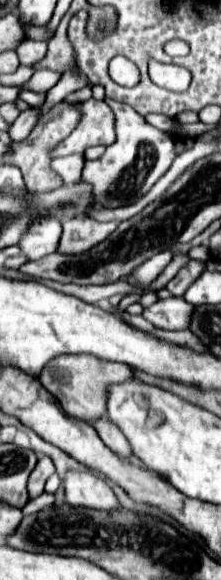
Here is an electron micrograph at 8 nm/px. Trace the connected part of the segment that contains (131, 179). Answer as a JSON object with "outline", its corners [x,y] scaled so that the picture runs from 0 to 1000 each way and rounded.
{"outline":[[[475,169],[475,176],[520,197],[529,241],[484,252],[457,272],[385,279],[367,314],[421,321],[412,341],[439,359],[557,359],[602,352],[602,338],[611,345],[647,341],[683,321],[765,293],[774,279],[792,276],[792,241],[783,234],[665,214],[656,203],[620,197],[584,179],[548,179],[493,169]]]}

